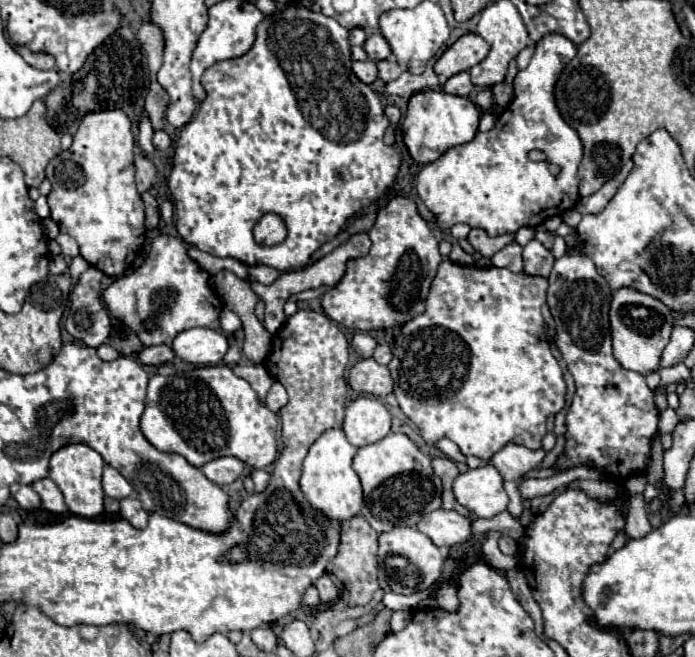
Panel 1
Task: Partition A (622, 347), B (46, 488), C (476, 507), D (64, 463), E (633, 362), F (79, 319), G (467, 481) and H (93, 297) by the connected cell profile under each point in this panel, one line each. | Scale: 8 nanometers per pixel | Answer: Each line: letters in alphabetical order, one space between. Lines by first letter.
A E
B
C G
D
F H

